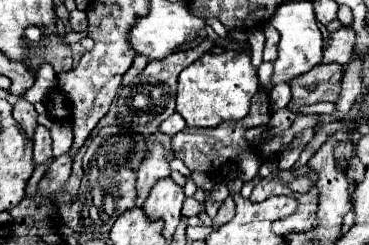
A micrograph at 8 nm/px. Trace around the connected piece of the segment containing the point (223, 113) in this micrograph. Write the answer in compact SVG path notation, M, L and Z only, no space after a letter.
M224 51L220 55L204 53L178 77L176 111L184 117L188 127L216 127L224 121L244 119L256 91L258 75L246 51Z

